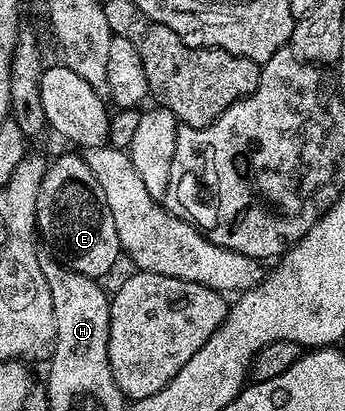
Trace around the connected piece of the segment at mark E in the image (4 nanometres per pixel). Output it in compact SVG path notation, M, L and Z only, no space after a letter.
M78 153L63 154L48 165L37 192L35 225L40 239L61 259L64 266L96 280L103 277L121 258L113 216L102 195L96 177Z

